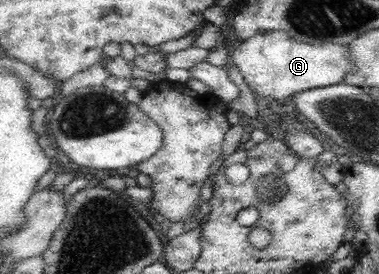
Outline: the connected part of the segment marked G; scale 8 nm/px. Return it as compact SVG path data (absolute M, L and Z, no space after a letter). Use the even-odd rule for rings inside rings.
M286 32L262 33L242 41L233 51L229 62L238 68L254 94L277 101L288 100L315 88L330 88L342 82L342 76L352 68L346 45L298 43L290 39Z

